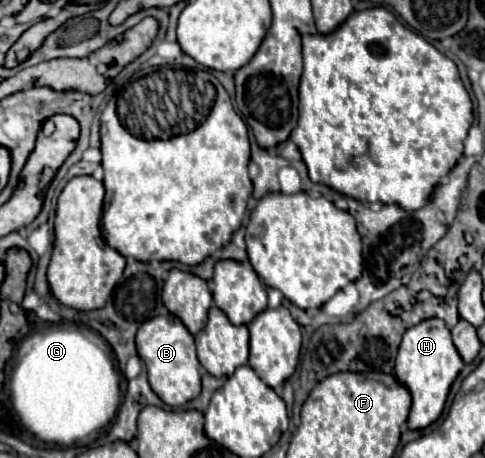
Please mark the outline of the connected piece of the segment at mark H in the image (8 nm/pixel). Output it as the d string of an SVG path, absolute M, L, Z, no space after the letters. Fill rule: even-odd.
M438 317L424 319L404 333L400 349L398 349L394 373L408 387L408 391L412 395L412 409L408 415L410 429L424 429L440 417L448 391L450 391L450 385L454 383L454 379L462 367L464 367L464 361L458 355L454 343L452 343L450 329L446 327L446 323L442 319L438 319Z

